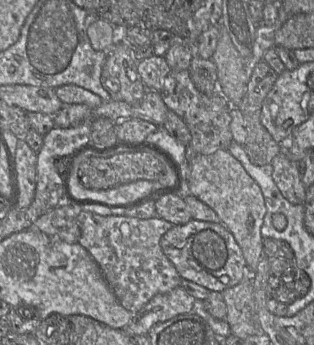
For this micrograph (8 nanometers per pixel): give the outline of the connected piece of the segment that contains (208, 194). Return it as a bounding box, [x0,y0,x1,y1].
[183,149,266,275]

